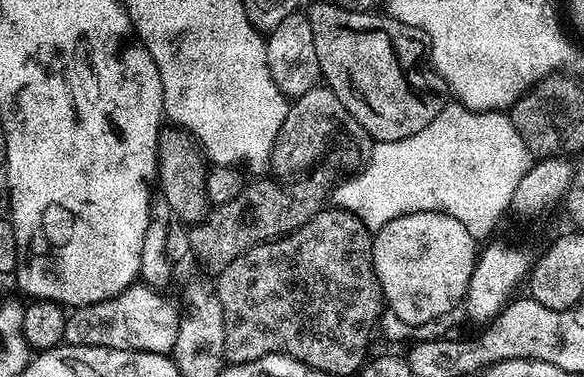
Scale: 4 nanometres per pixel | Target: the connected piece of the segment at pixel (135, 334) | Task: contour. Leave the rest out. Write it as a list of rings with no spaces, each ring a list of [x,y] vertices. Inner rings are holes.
[[[135,282],[107,300],[76,307],[66,313],[63,340],[73,346],[84,344],[130,352],[170,353],[177,339],[181,312],[162,294],[143,282]]]

